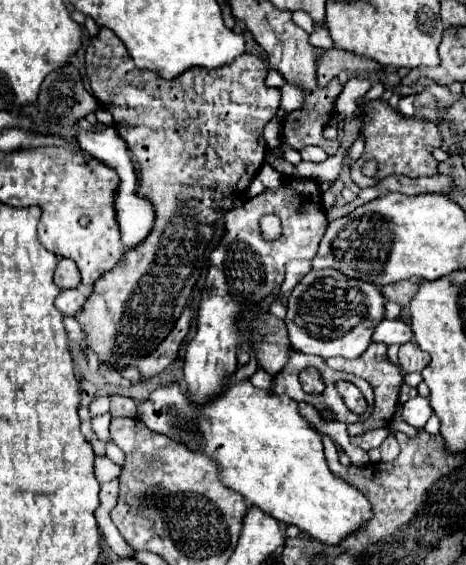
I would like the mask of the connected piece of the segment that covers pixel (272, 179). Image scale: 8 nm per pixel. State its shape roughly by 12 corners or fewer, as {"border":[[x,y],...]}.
{"border":[[262,164],[256,178],[266,190],[280,188],[286,176]]}

